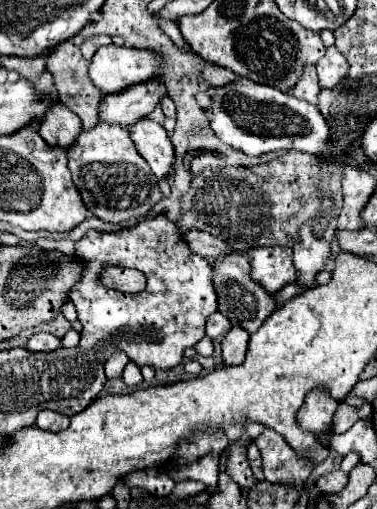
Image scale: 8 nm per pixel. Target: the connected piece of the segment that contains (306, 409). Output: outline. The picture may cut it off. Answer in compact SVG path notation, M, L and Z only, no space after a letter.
M316 388L316 392L308 392L296 420L300 420L300 428L304 428L304 432L328 434L332 430L337 407L338 402L332 400L328 392L320 392L320 388Z

